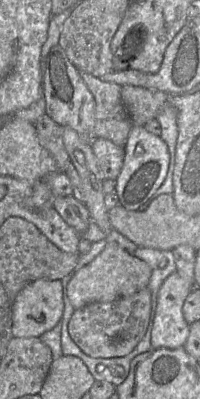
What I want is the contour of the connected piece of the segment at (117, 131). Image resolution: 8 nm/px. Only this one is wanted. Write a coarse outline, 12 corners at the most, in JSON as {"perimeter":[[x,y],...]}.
{"perimeter":[[79,72],[95,100],[94,139],[125,148],[134,125],[121,86]]}

